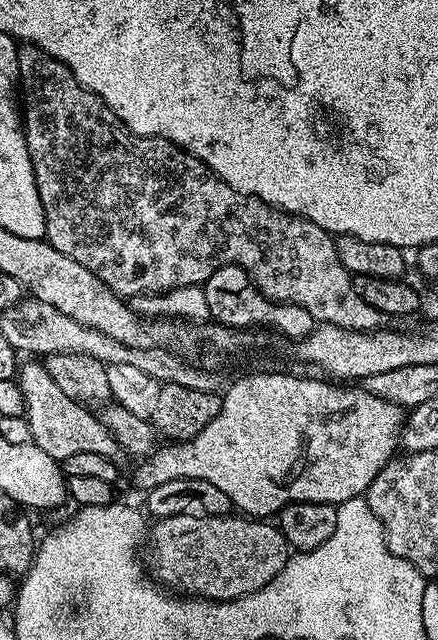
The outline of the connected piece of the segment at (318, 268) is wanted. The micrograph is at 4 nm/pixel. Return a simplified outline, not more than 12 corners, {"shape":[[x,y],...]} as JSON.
{"shape":[[17,52],[45,239],[122,297],[234,263],[374,332],[337,240]]}

